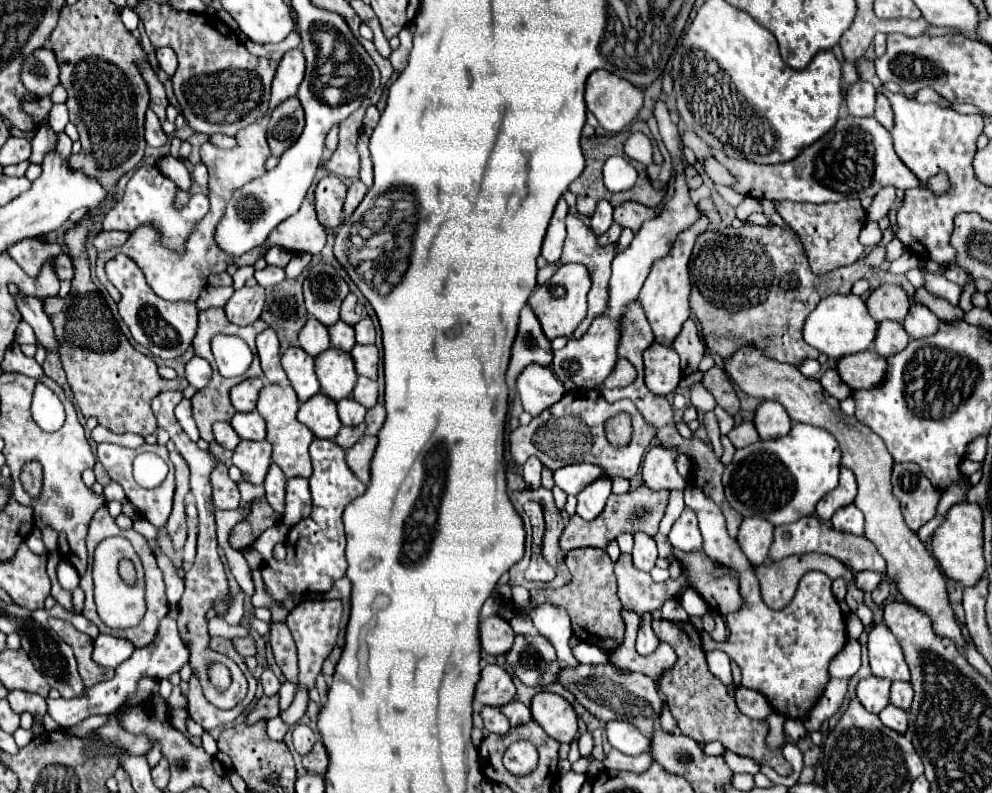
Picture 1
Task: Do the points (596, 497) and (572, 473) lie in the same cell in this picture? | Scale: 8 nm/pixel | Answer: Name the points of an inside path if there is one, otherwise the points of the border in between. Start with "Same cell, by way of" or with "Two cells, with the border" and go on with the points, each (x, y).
Two cells, with the border (577, 497), (579, 495), (579, 492), (581, 492), (581, 490), (584, 490), (592, 481), (598, 480), (599, 478), (609, 477)

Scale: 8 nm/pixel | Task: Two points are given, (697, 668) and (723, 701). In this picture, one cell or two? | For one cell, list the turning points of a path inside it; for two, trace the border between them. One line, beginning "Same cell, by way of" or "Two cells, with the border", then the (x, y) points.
Same cell, by way of (712, 687)

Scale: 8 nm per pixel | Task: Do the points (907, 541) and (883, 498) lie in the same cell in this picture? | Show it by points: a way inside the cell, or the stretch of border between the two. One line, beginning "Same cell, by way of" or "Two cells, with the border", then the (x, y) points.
Same cell, by way of (891, 521)

